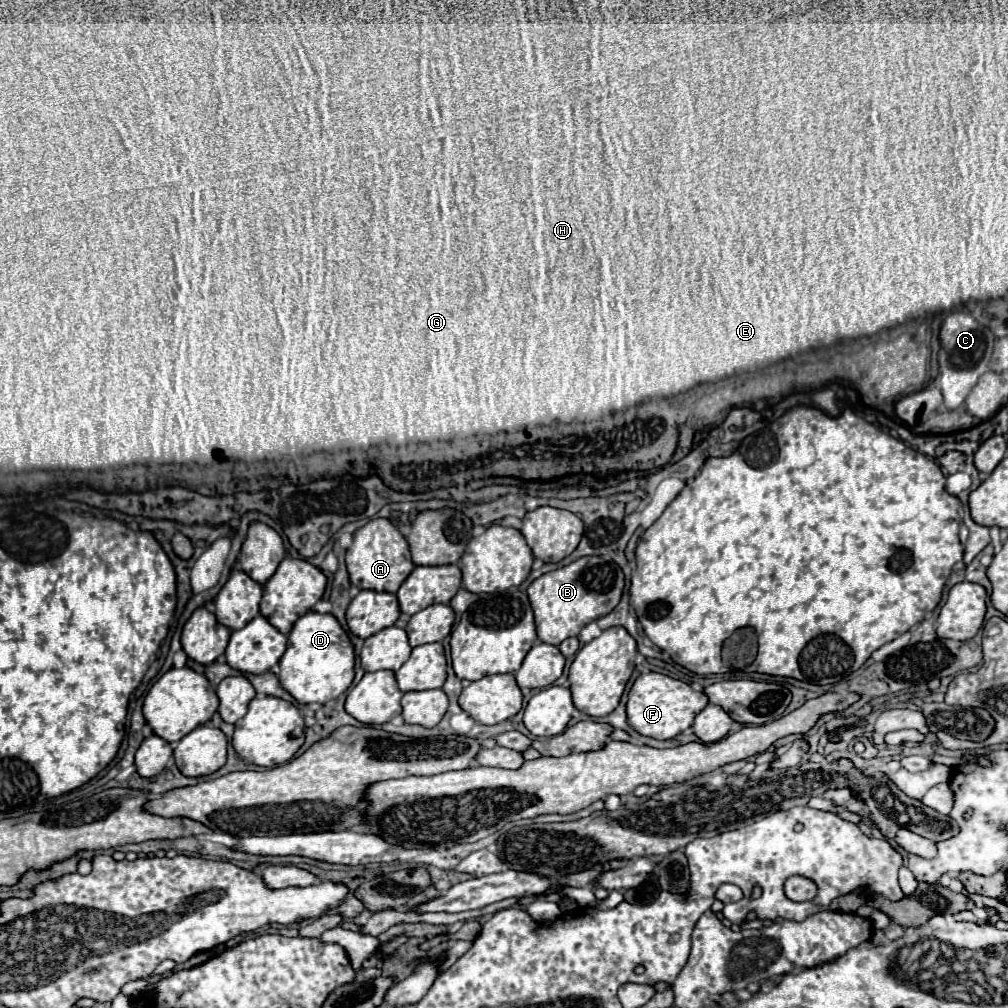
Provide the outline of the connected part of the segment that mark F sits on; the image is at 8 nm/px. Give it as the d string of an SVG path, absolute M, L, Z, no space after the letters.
M648 672L640 674L630 692L628 692L628 702L626 702L626 714L628 714L628 724L642 736L658 738L658 740L668 740L674 738L676 734L684 732L686 728L692 726L696 714L708 704L708 696L704 692L692 690L686 682L674 680L666 674L658 672Z

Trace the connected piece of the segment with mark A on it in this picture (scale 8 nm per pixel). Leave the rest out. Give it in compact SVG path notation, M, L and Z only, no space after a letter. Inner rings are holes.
M372 518L368 524L354 532L354 542L346 550L346 566L350 582L356 588L376 590L376 592L398 592L400 584L414 570L406 538L388 518Z

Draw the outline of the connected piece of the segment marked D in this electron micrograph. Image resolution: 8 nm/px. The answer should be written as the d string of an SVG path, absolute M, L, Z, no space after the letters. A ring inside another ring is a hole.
M310 610L294 622L288 634L288 648L278 662L278 668L280 684L300 704L326 704L346 692L354 680L354 646L332 614Z

